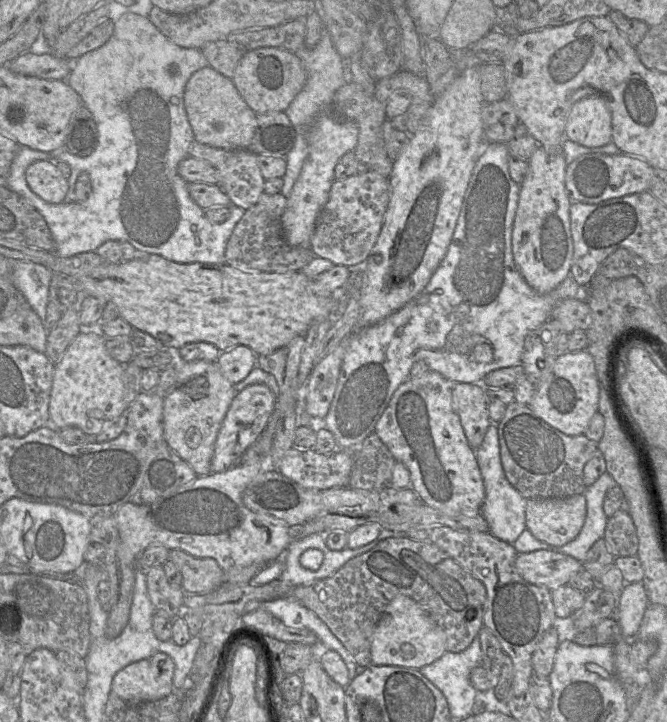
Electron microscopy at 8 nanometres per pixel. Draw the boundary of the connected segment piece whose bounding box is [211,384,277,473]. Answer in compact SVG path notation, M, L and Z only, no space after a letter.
M253 384L234 397L221 424L211 459L211 472L219 473L240 463L243 454L257 441L275 409L276 396L265 384Z

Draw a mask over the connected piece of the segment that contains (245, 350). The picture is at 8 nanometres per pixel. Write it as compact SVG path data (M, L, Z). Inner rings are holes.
M238 345L220 353L217 364L223 376L233 385L244 380L255 367L257 355L247 346Z

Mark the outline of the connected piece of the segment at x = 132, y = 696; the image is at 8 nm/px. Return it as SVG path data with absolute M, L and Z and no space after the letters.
M159 652L118 671L113 678L111 691L131 704L161 699L174 691L174 670L173 659Z

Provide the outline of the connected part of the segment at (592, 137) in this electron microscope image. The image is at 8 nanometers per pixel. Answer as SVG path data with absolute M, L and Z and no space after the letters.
M589 96L573 104L567 116L565 139L596 148L612 142L612 120L602 96Z

